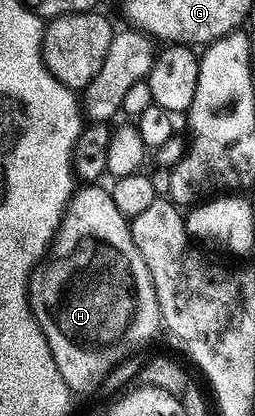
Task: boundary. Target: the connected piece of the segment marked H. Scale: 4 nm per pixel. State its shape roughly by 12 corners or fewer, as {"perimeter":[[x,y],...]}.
{"perimeter":[[73,192],[28,302],[76,395],[162,329],[111,192]]}

